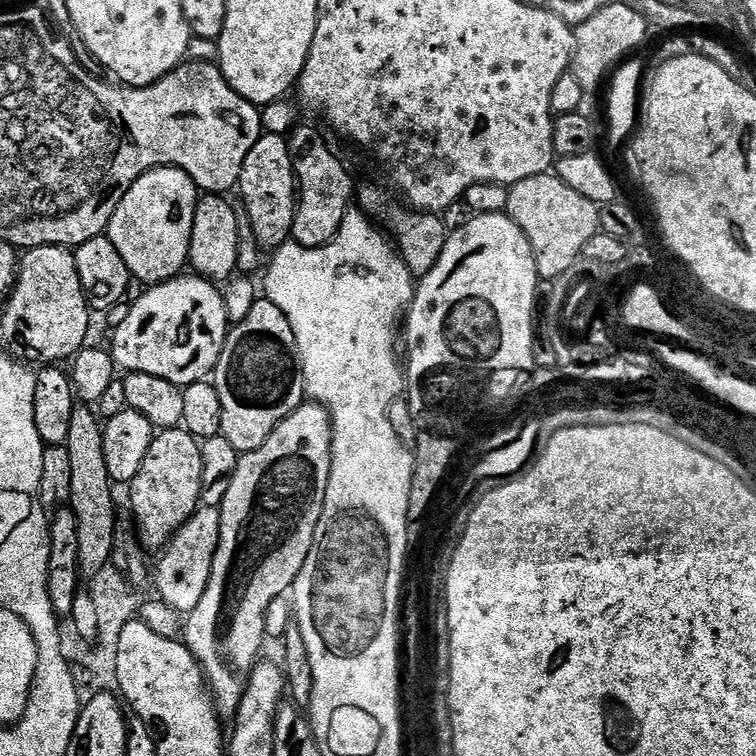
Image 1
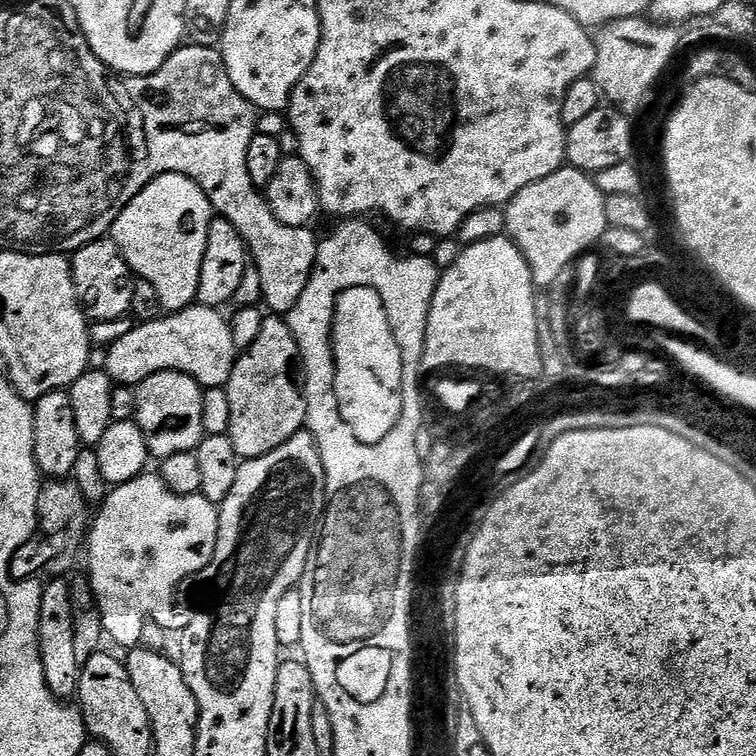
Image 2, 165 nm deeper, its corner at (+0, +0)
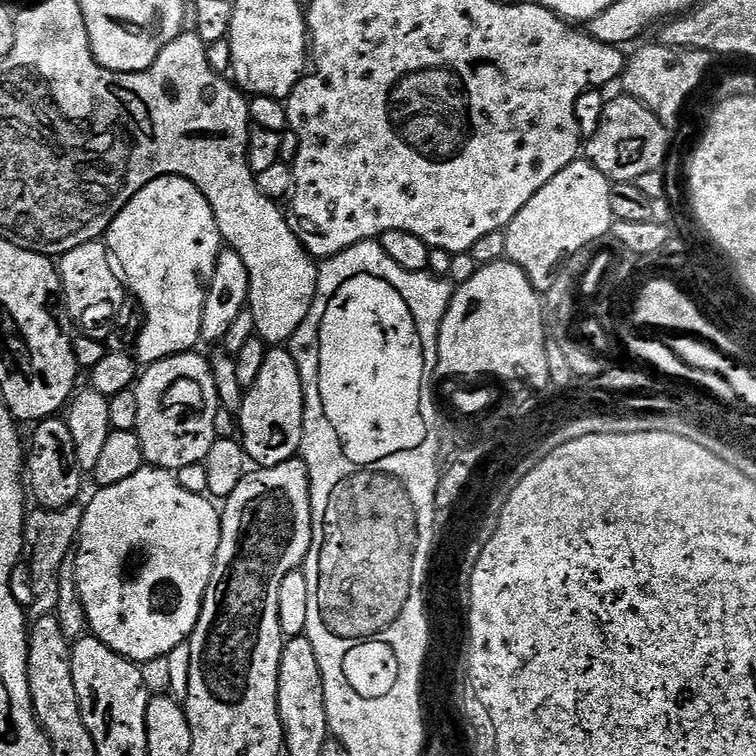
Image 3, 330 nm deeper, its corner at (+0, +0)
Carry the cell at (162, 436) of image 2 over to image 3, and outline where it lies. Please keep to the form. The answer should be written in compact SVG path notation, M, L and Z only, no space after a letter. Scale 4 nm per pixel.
M199 351L179 352L165 360L147 365L139 373L134 384L138 398L138 422L136 433L142 442L142 454L145 461L153 468L175 470L182 466L199 464L210 454L210 446L218 439L214 418L222 406L218 398L218 386L214 382L212 365L209 357L199 356Z

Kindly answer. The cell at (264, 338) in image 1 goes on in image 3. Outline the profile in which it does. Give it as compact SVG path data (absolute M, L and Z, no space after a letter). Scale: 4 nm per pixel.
M284 346L269 347L262 371L245 391L238 409L238 439L253 465L269 468L293 459L304 437L304 387L298 362Z

